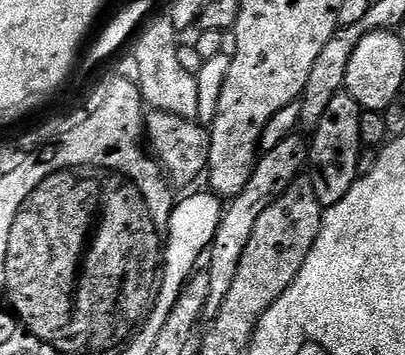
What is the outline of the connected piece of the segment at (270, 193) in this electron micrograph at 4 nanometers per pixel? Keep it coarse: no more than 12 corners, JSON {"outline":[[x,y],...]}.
{"outline":[[281,140],[226,203],[214,253],[243,254],[257,216],[304,173],[308,143]]}

